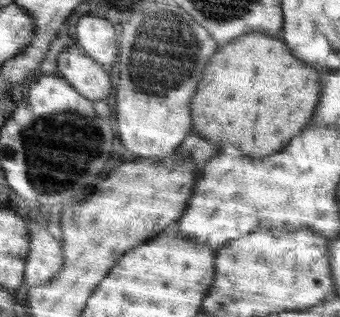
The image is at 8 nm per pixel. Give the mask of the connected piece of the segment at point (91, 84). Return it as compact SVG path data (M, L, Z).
M76 43L58 54L58 75L73 84L83 96L102 100L112 89L112 81L102 65L81 51Z

